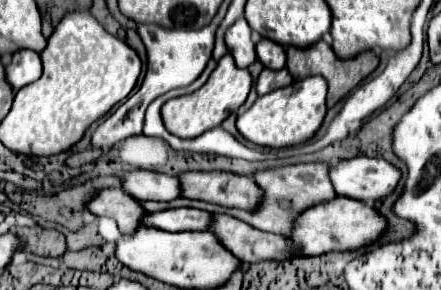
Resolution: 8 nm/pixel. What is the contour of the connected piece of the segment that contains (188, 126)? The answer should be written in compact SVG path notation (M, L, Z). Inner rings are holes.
M225 54L219 64L229 64L227 66L217 66L213 70L213 74L209 76L209 80L193 94L187 96L179 96L179 98L171 98L163 104L161 108L161 116L165 122L165 128L179 136L179 138L197 138L199 134L219 126L231 112L235 112L249 96L251 86L253 86L253 78L249 74L249 70L245 68L237 68L233 62L231 54Z

